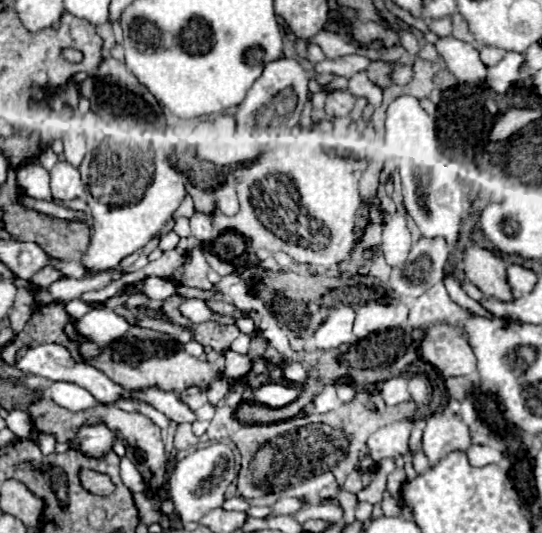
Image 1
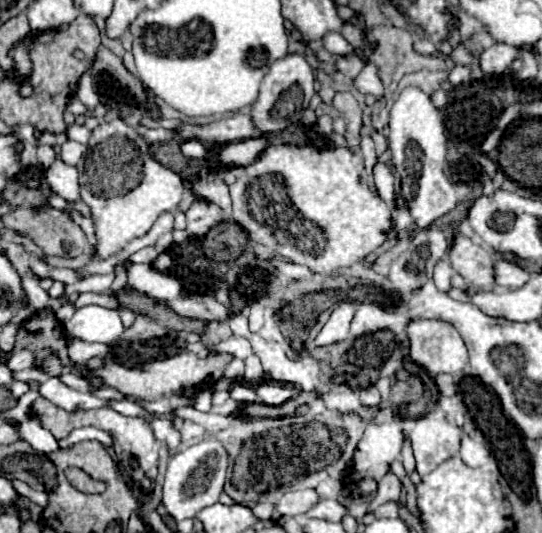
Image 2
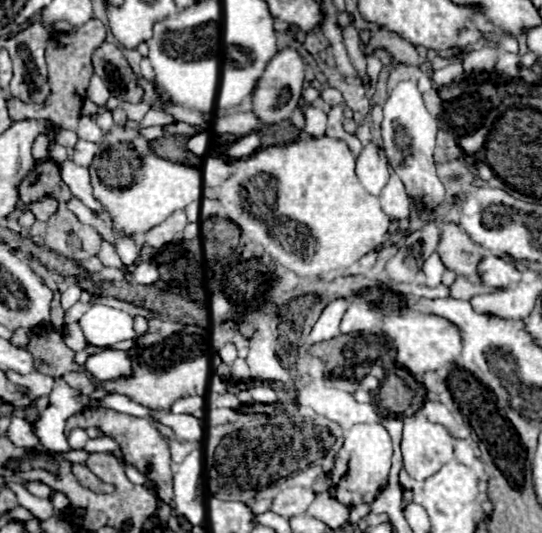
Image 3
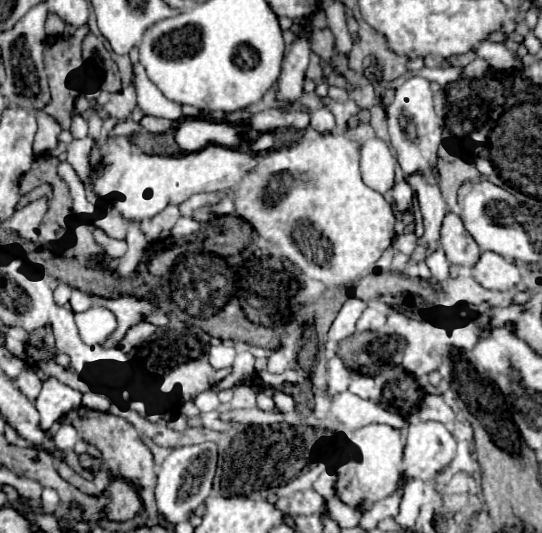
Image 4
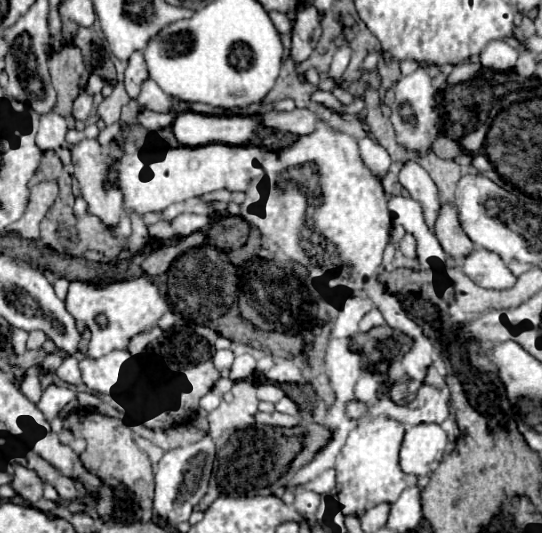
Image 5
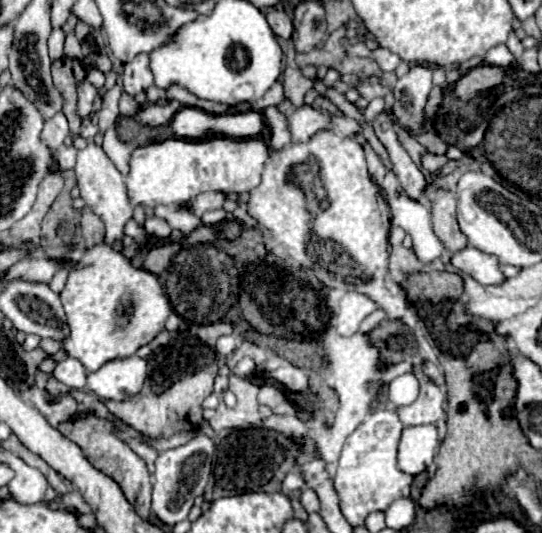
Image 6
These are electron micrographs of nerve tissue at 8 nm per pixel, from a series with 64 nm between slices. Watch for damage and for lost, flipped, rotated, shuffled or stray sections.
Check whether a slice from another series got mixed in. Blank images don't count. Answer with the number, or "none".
none

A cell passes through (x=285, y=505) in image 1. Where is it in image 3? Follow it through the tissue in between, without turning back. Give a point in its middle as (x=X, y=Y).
(x=294, y=501)

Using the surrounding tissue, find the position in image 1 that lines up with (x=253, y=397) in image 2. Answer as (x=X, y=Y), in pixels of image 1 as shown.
(x=259, y=398)

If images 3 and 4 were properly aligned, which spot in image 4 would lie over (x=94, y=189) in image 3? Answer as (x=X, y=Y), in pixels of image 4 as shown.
(x=84, y=189)

